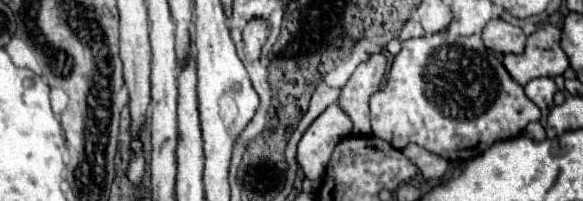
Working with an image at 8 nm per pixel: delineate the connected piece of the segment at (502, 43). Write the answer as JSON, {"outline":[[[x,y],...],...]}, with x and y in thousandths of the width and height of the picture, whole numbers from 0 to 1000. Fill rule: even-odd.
{"outline":[[[846,90],[835,109],[825,199],[832,219],[832,239],[839,239],[842,259],[880,259],[880,269],[894,269],[901,249],[901,209],[904,179],[897,169],[897,149],[890,129],[880,129],[859,90]]]}

